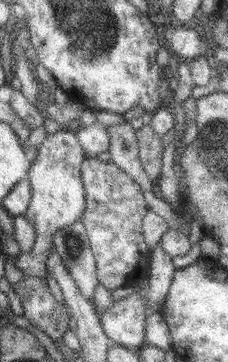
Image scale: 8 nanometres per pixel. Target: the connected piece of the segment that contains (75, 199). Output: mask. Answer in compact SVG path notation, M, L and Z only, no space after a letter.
M62 128L53 134L46 134L41 144L36 146L37 154L27 172L30 185L30 202L23 219L33 225L35 238L29 252L20 253L16 257L16 266L24 275L39 278L47 284L46 260L50 255L53 235L59 229L73 225L79 221L85 209L84 189L80 178L80 166L86 157L75 137L75 133Z

